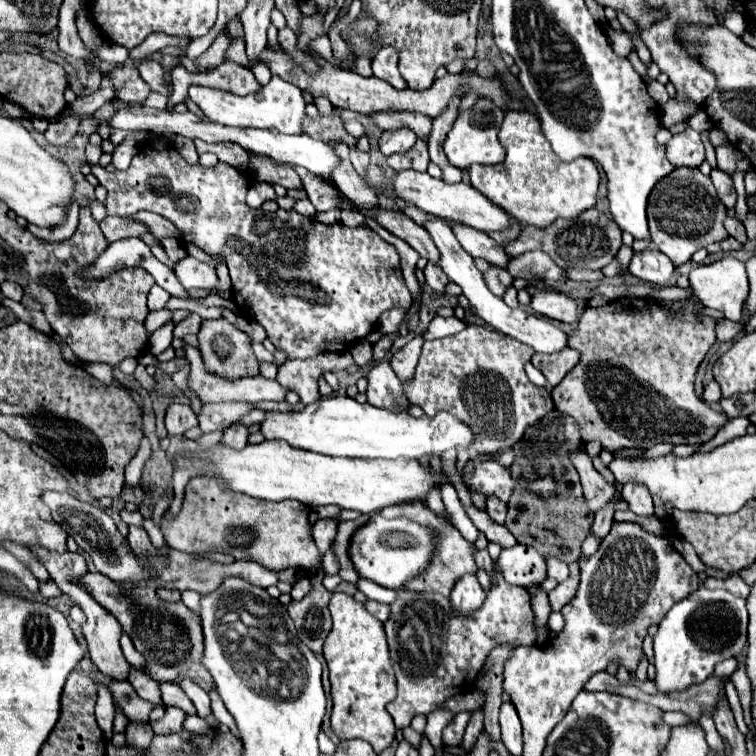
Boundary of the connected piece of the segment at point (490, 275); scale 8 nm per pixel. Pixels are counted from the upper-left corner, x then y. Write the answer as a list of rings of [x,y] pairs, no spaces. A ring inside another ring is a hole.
[[[492,266],[492,268],[488,268],[488,270],[484,272],[484,282],[488,284],[490,292],[496,294],[496,296],[502,296],[504,290],[512,284],[512,280],[514,280],[514,278],[512,278],[510,272],[504,270],[504,268]]]

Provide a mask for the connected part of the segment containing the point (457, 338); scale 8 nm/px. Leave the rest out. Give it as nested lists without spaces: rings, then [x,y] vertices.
[[[468,326],[454,336],[424,342],[416,376],[412,382],[404,382],[404,390],[408,400],[420,406],[430,418],[438,412],[450,412],[462,420],[476,438],[472,442],[474,454],[500,454],[504,448],[512,448],[524,436],[528,426],[534,426],[540,418],[554,410],[550,392],[546,388],[536,388],[524,372],[524,364],[532,358],[532,354],[534,350],[518,340],[502,336],[494,330],[486,330],[482,326]]]

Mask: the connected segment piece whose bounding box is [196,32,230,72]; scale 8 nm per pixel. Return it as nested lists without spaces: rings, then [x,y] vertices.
[[[220,32],[218,38],[214,40],[214,44],[196,60],[198,66],[200,66],[200,70],[202,70],[202,72],[208,72],[208,70],[216,68],[218,64],[222,64],[222,62],[224,62],[224,52],[226,52],[228,44],[230,44],[228,34],[226,34],[226,32]]]

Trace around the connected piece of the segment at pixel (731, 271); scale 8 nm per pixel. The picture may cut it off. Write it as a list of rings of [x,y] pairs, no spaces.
[[[722,258],[710,266],[698,266],[688,274],[690,286],[694,296],[700,300],[702,306],[720,310],[728,320],[740,320],[742,316],[742,302],[748,298],[748,276],[746,268],[736,258]]]

